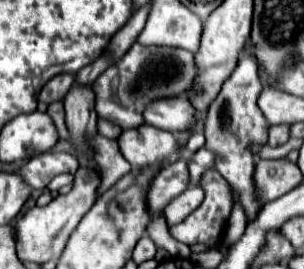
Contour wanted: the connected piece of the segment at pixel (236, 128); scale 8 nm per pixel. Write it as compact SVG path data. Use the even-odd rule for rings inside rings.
M245 50L239 58L239 64L235 72L229 76L229 80L223 84L219 96L215 102L209 106L205 124L203 124L203 134L205 134L205 148L215 152L219 160L215 160L215 170L231 184L231 188L239 194L241 208L245 210L247 222L253 222L255 216L261 210L261 204L255 200L255 182L253 182L253 172L255 172L255 154L251 152L251 146L263 146L267 144L267 130L269 124L259 112L257 106L257 96L263 90L259 76L257 76L257 64L255 58L249 50Z

